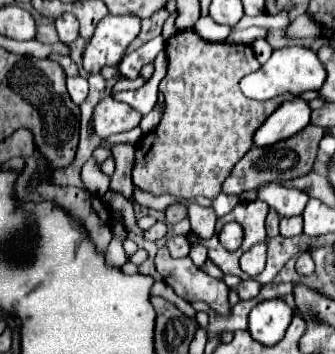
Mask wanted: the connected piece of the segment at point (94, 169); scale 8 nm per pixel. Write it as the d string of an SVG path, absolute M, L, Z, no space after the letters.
M88 159L84 163L84 167L82 167L82 183L92 195L104 197L104 193L108 191L108 181L110 179L100 171L100 165L94 159Z

